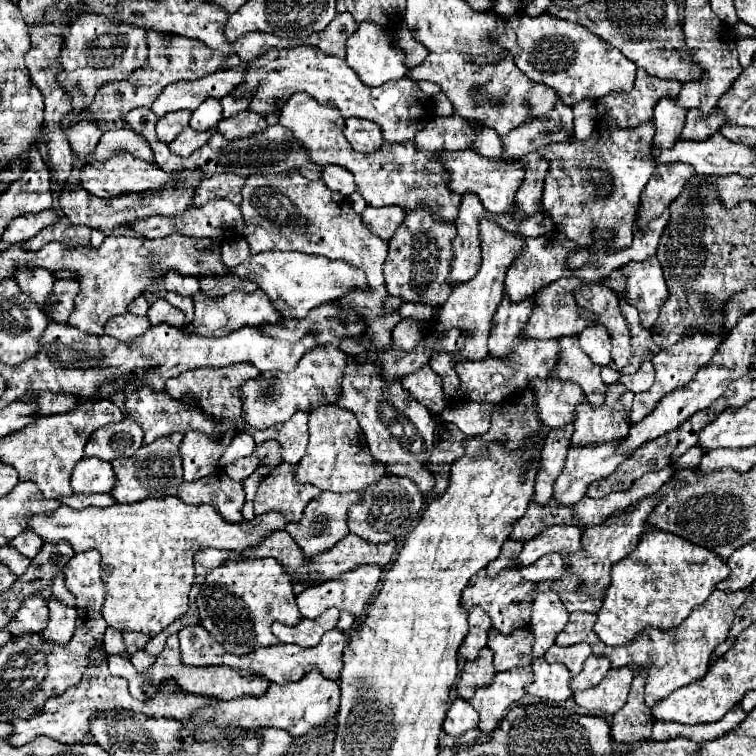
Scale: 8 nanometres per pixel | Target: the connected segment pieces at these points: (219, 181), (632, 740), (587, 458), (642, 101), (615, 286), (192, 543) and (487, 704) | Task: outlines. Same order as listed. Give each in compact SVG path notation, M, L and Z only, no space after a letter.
M225 171L225 173L211 175L211 177L203 179L201 185L195 189L193 205L195 205L195 207L201 207L201 205L205 205L207 201L217 199L217 197L229 199L229 201L233 201L235 205L239 205L239 203L241 203L241 187L243 187L243 185L245 185L245 179L239 177L239 175L233 173L233 171Z
M645 671L633 679L625 707L619 709L611 719L611 735L621 745L635 745L641 739L651 739L653 715L643 701L643 687Z
M619 441L599 447L571 447L565 467L555 479L553 499L557 499L557 503L561 505L579 503L591 483L609 477L627 457L615 453L617 443Z
M643 69L637 71L635 87L629 93L629 99L623 99L621 105L613 107L613 125L615 127L637 127L653 117L653 107L661 97L677 97L681 83L665 81L647 75Z
M621 267L613 269L613 275L609 275L609 279L601 279L601 285L609 287L617 295L621 295L621 291L625 291L625 279L621 279Z
M163 497L163 499L145 499L131 505L117 503L115 507L99 509L99 507L87 507L81 511L75 511L67 505L61 505L53 515L33 515L27 519L29 531L37 533L43 543L59 543L67 541L73 551L81 553L87 549L97 549L101 553L101 567L103 567L103 581L107 585L105 603L103 603L103 617L107 625L119 629L119 631L137 631L145 633L149 637L159 635L169 623L175 619L181 619L189 611L189 591L195 583L195 571L193 571L193 555L195 551L203 547L215 547L215 549L245 549L257 545L269 531L285 529L287 521L277 515L275 511L255 517L251 521L241 523L229 523L221 515L217 515L217 509L209 505L187 505L179 497Z
M529 667L511 669L497 673L489 687L481 687L475 691L469 701L479 713L479 731L483 735L491 735L499 721L505 717L507 709L517 703L525 695L525 687L533 681L533 673Z

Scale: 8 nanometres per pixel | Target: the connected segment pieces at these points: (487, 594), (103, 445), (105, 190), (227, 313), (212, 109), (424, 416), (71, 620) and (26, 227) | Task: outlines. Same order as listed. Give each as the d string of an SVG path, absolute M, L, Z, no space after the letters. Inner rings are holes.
M511 569L511 571L503 571L499 573L497 577L485 577L485 575L475 575L469 585L465 587L465 595L463 595L463 609L465 611L473 611L473 607L481 607L493 621L493 629L509 635L513 633L515 629L521 629L521 627L527 627L529 625L529 615L531 615L531 607L519 607L517 603L521 605L529 605L533 599L531 599L531 591L533 591L535 583L529 583L525 579L521 579L519 571L517 569ZM523 583L523 589L519 591L513 591L513 587L521 585Z
M123 419L119 423L111 423L109 427L101 427L95 431L87 445L85 457L99 457L103 461L113 461L117 457L131 457L141 447L143 431L131 419Z
M117 151L105 163L87 163L79 171L81 187L85 187L89 193L93 193L97 197L111 197L111 195L119 195L119 193L155 191L155 189L173 185L173 181L175 181L173 175L165 173L155 163L149 163L149 161L143 161L143 159L135 159L127 151Z
M257 289L253 293L245 293L245 291L233 291L225 297L217 297L217 299L207 299L201 291L197 295L193 295L195 301L195 319L193 319L193 327L199 335L207 335L207 337L219 337L219 335L227 335L231 331L237 331L243 325L267 325L267 323L279 323L283 317L281 313L273 307L273 303L269 303L269 297L265 295L265 291Z
M205 99L205 103L201 103L201 107L197 107L197 111L191 113L191 123L189 125L197 131L215 129L215 125L221 117L223 117L221 101L219 99Z
M349 355L345 375L343 375L341 389L343 391L341 391L339 407L345 407L355 413L365 433L371 455L379 463L389 463L387 475L399 475L399 477L413 479L413 483L423 495L433 491L433 475L429 475L429 471L425 471L425 463L421 463L425 461L425 455L433 451L435 423L431 419L429 409L423 407L413 397L409 397L409 393L401 387L399 381L385 383L383 379L379 379L379 371L375 367L357 365L355 357L351 355ZM399 461L411 461L411 463L399 463Z
M49 597L47 605L49 605L49 623L45 631L41 631L41 635L49 639L49 643L57 643L57 645L69 643L75 631L75 623L77 623L77 611L57 601L55 597Z
M47 209L41 213L29 213L29 215L21 215L17 219L11 221L11 225L7 227L5 235L3 235L3 243L25 243L29 241L33 235L37 235L41 229L57 223L59 215L55 209Z

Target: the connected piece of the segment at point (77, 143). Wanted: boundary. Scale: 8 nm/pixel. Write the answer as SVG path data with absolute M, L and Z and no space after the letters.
M83 119L83 121L71 125L71 127L63 129L63 131L65 131L65 137L67 137L69 145L71 145L71 151L81 161L85 161L87 155L93 153L95 145L99 143L101 133L103 133L101 127L99 127L99 123L97 121L89 121L89 119Z

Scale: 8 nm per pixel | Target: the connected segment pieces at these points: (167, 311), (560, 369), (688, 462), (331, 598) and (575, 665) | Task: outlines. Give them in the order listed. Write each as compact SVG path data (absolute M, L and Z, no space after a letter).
M157 299L151 307L149 307L149 313L147 313L151 325L161 325L161 323L169 323L169 325L175 325L175 327L181 327L185 325L185 315L181 309L173 307L171 303L167 303L165 299Z
M561 337L559 349L561 359L557 361L557 369L551 371L551 377L577 383L585 391L591 405L605 403L607 385L601 381L601 367L595 365L585 351L581 351L577 337Z
M699 445L691 447L685 455L681 455L681 457L679 457L679 461L675 463L675 469L685 469L685 467L689 467L689 469L697 469L703 453L705 453L705 449L703 449L703 447L699 447Z
M373 565L357 567L357 569L341 575L335 581L327 581L327 583L319 583L319 585L313 585L313 587L303 589L297 595L297 605L299 605L301 615L307 617L307 619L317 619L317 615L321 615L329 607L337 607L339 611L349 611L355 617L359 617L359 615L363 615L363 611L373 601L373 595L377 591L379 581L381 581L381 569L379 567L373 567Z
M577 643L577 645L571 645L571 647L559 647L559 645L553 645L549 647L549 651L545 653L545 661L549 663L563 663L573 675L577 675L581 669L583 669L583 663L585 659L591 655L591 647L587 643Z

